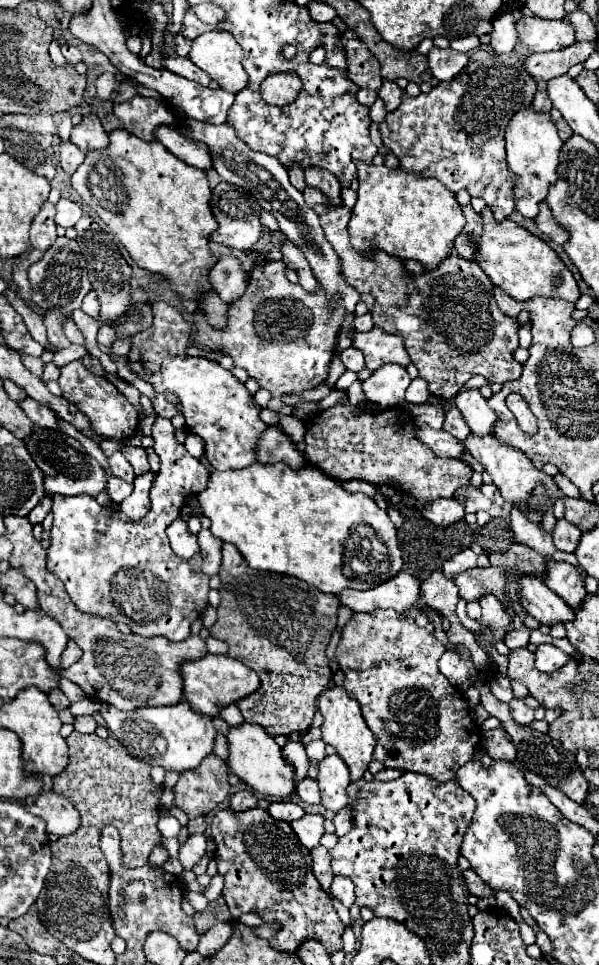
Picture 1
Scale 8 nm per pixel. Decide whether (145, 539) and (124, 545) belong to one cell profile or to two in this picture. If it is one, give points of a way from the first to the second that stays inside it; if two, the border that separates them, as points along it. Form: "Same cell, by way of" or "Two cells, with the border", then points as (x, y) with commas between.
Same cell, by way of (134, 541)

